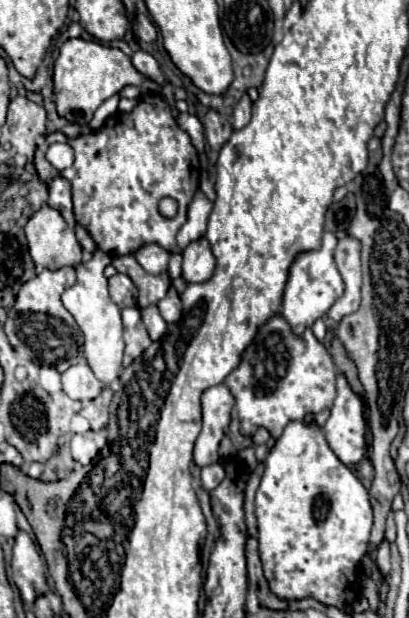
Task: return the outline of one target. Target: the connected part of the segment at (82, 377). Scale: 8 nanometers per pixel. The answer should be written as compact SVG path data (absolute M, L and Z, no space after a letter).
M82 358L78 364L62 372L62 388L72 400L92 400L102 390L102 382L94 376L88 362Z

